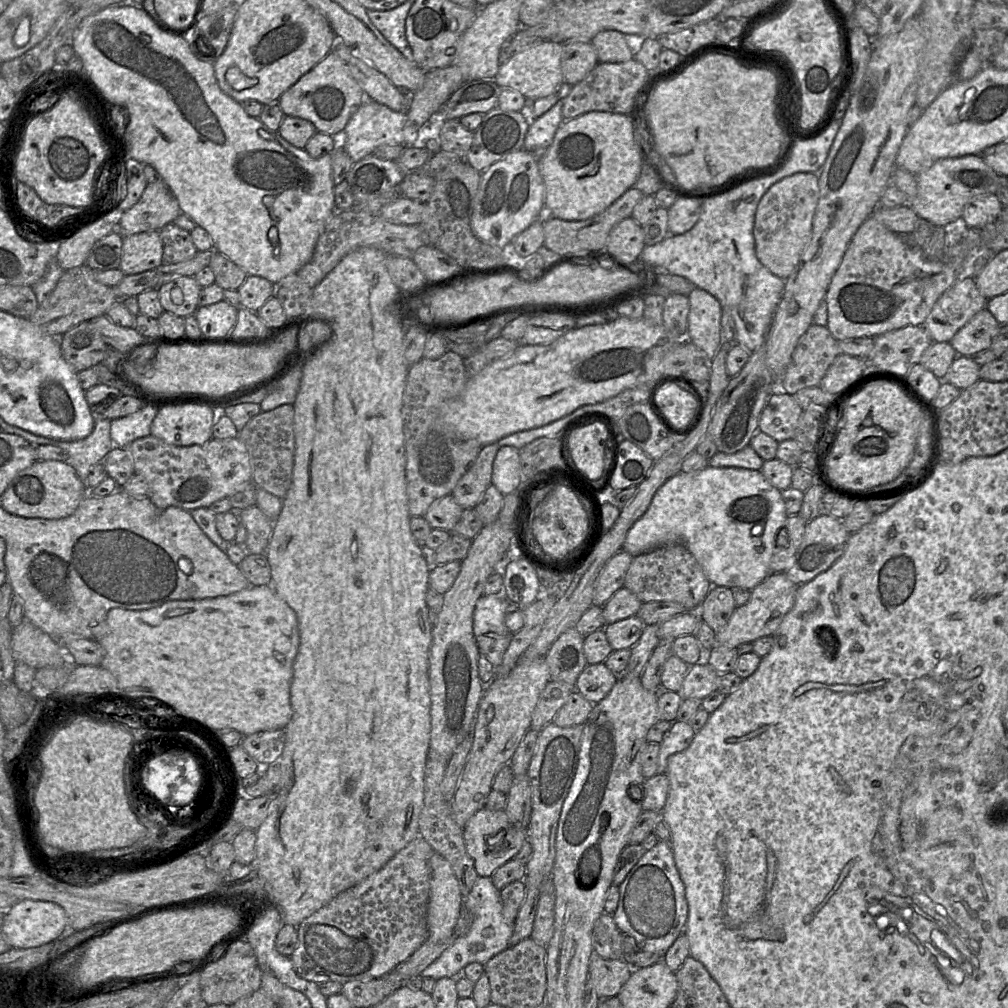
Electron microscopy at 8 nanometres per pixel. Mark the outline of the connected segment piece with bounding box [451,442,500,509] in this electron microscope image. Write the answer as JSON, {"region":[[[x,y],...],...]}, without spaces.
{"region":[[[497,442],[483,446],[472,466],[453,489],[451,495],[463,509],[474,508],[492,484],[492,467],[499,448]]]}

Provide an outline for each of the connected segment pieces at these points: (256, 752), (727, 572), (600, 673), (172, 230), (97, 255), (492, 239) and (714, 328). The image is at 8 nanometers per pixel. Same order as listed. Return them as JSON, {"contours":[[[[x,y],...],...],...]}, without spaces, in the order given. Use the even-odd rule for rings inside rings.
{"contours":[[[[272,730],[244,736],[241,746],[262,767],[277,762],[285,746],[285,731]]],[[[711,467],[679,472],[654,494],[645,513],[629,529],[622,550],[633,557],[655,548],[683,544],[696,558],[713,586],[752,590],[770,573],[776,534],[788,518],[781,491],[771,485],[760,470],[739,467]]],[[[604,663],[587,665],[577,677],[575,690],[592,704],[604,699],[618,680]]],[[[173,222],[165,225],[159,232],[163,243],[163,264],[187,261],[198,252],[190,232],[178,227]]],[[[114,230],[96,241],[86,259],[86,265],[94,270],[119,269],[123,236]]],[[[521,149],[480,173],[481,181],[474,201],[471,229],[481,241],[503,248],[536,221],[545,206],[544,182],[539,172],[538,158]]],[[[696,287],[688,295],[690,310],[685,339],[700,348],[711,361],[721,346],[722,306],[709,292]]]]}

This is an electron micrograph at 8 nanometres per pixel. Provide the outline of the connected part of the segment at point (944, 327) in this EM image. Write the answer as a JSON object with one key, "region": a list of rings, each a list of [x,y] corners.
{"region":[[[962,276],[934,304],[923,323],[932,342],[949,342],[955,334],[979,311],[986,308],[988,299],[979,291],[975,278]]]}

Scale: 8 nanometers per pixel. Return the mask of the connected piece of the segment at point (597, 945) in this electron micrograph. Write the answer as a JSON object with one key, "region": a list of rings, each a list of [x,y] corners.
{"region":[[[603,913],[595,921],[591,940],[593,951],[604,959],[622,959],[622,937],[612,915]]]}

